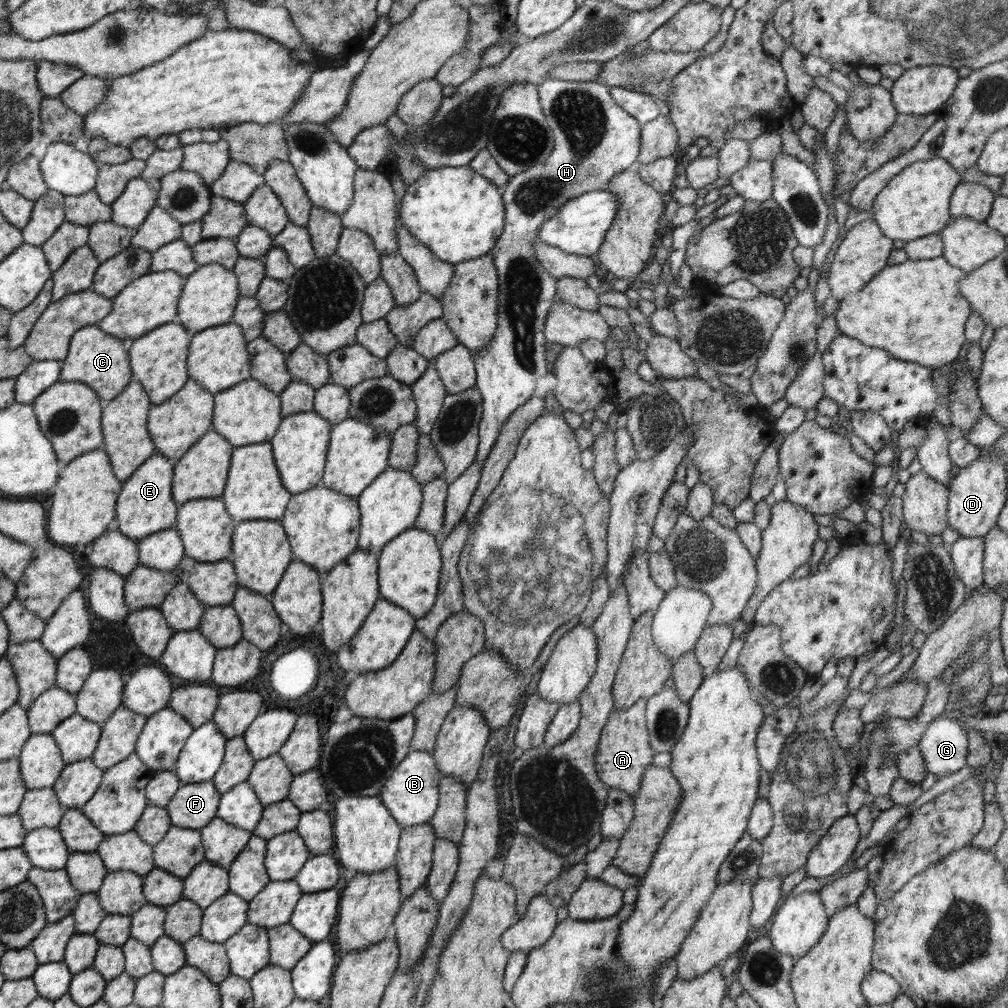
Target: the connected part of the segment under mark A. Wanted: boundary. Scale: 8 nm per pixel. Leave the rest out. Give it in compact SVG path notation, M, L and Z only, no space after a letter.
M646 698L638 700L631 708L614 709L607 718L598 741L595 754L595 769L598 778L609 787L623 790L634 796L640 788L645 768L652 765L655 750L649 743L649 734L645 719Z

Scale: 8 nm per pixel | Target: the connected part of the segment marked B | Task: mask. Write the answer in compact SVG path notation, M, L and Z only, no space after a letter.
M411 750L390 774L379 797L402 828L428 823L438 808L438 782L441 777L432 754L424 750Z

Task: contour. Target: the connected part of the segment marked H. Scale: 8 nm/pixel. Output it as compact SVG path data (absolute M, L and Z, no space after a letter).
M564 79L544 80L537 86L540 105L548 127L554 134L554 149L550 158L543 163L536 163L529 169L511 176L507 182L504 193L501 194L506 211L506 224L502 234L494 245L490 254L497 270L499 291L497 306L497 329L494 336L480 353L473 354L475 371L477 374L475 385L482 397L483 411L479 422L479 445L475 462L483 462L488 458L504 423L510 415L527 401L536 392L536 380L546 376L548 361L546 361L546 344L544 325L549 308L554 303L557 279L546 272L546 269L535 257L533 246L540 241L539 228L544 222L554 218L558 210L566 201L580 196L585 192L604 191L612 177L623 173L636 163L640 151L641 124L630 114L627 114L610 95L606 85L598 82L576 82Z

